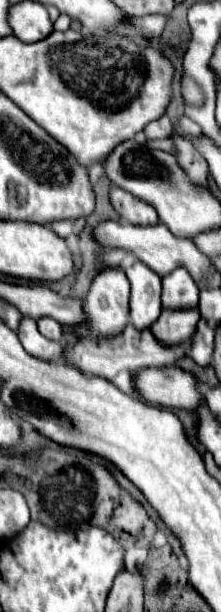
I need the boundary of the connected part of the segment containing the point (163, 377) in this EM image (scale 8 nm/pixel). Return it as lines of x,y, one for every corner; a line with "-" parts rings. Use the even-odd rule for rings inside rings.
145,368
133,376
133,390
149,404
195,410
203,400
199,382
181,368

